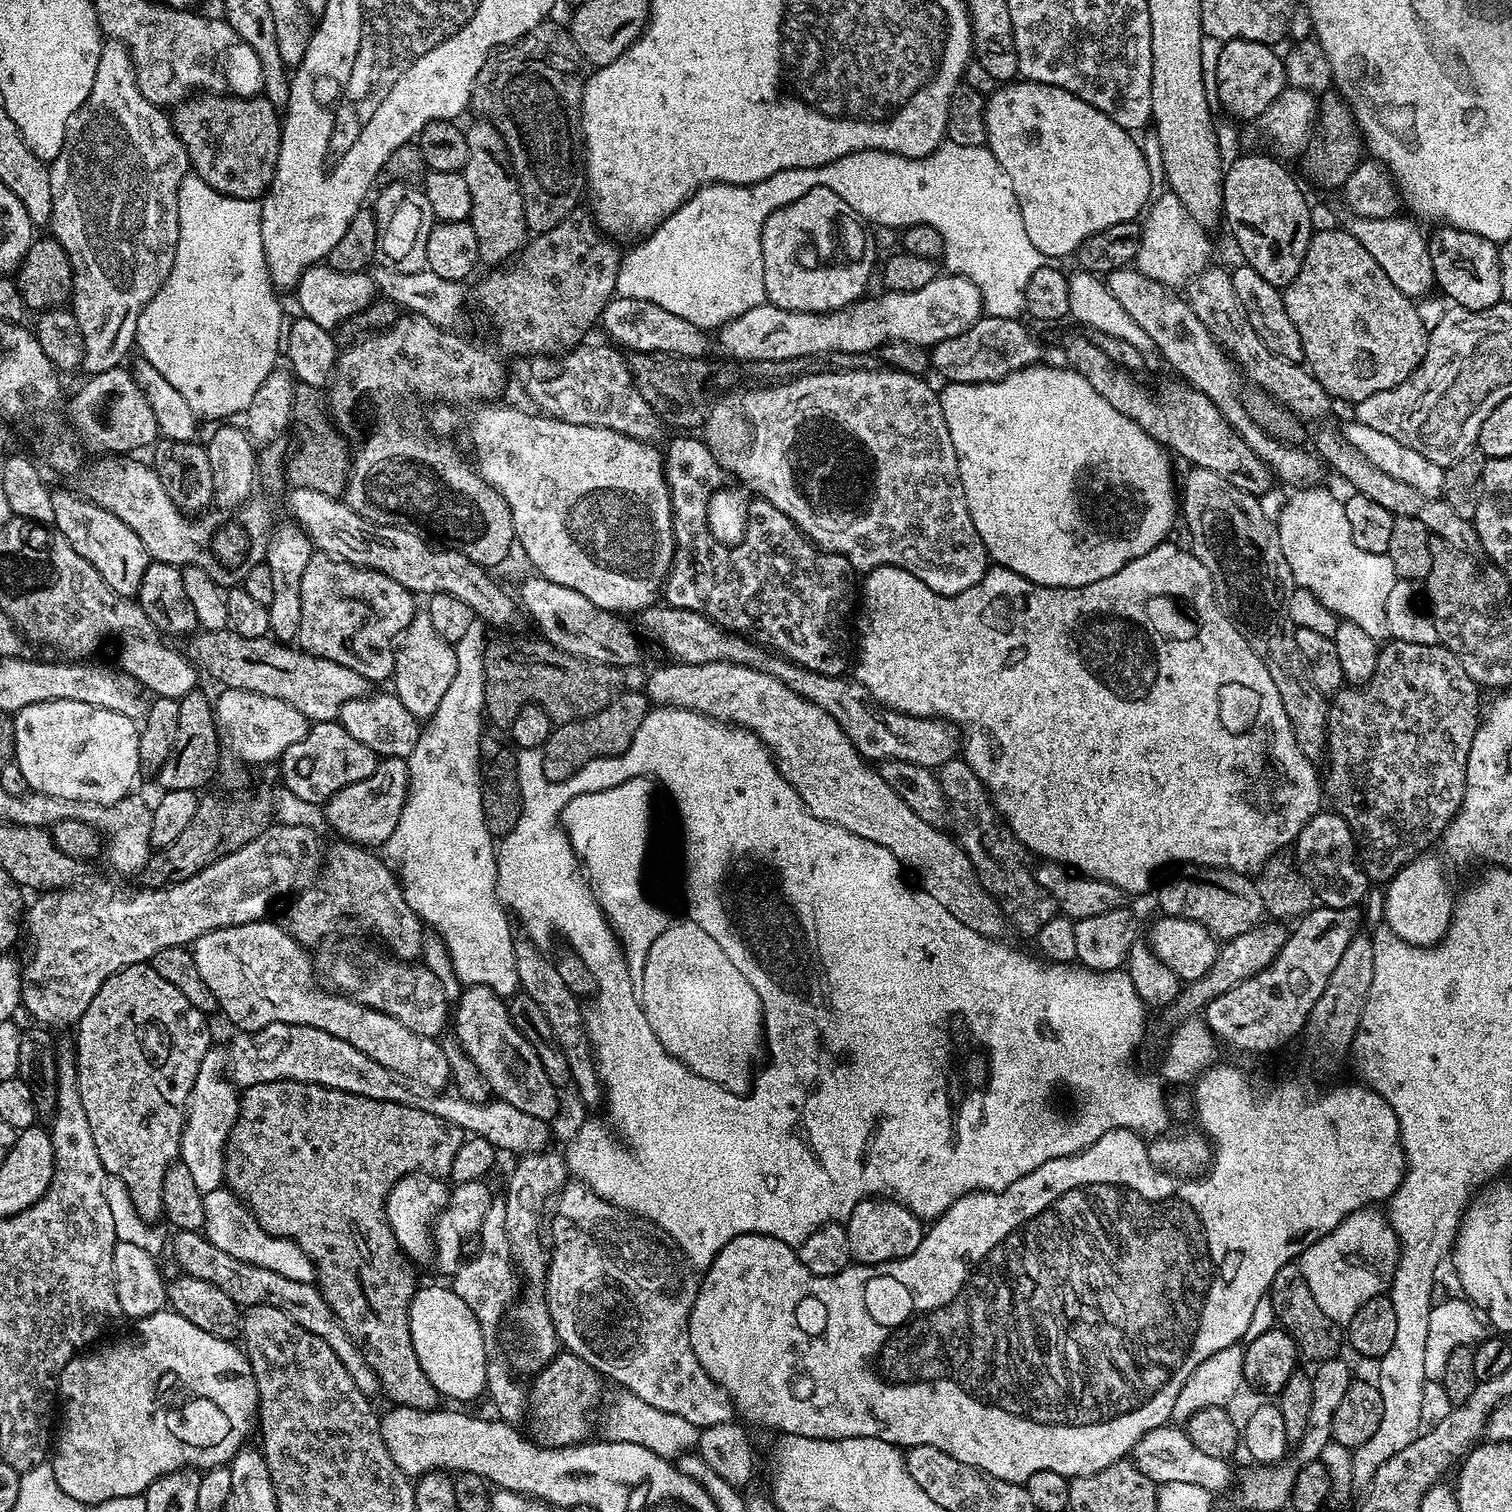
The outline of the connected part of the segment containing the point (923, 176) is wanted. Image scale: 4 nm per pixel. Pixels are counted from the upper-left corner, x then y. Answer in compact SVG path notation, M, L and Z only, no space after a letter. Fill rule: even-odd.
M945 142L940 147L935 148L930 155L922 157L921 160L906 158L905 156L899 156L893 152L883 152L882 150L862 150L861 152L852 153L851 156L838 158L821 168L782 170L778 174L770 174L770 178L766 178L757 184L705 184L685 204L677 204L674 214L667 216L653 232L649 232L639 243L632 246L637 246L637 248L632 248L629 252L625 251L623 253L620 269L618 270L618 278L616 279L616 296L638 298L642 302L654 302L654 306L662 306L662 310L670 310L670 314L674 314L678 318L686 318L686 322L690 322L702 330L709 330L708 328L712 328L712 330L717 329L726 321L733 320L735 316L746 314L746 310L754 310L754 306L765 303L766 300L764 295L764 267L762 266L762 238L760 237L766 218L770 218L770 214L779 208L785 208L790 202L802 198L802 194L806 194L810 190L821 186L833 188L835 192L845 197L849 206L857 209L861 220L869 225L892 227L897 230L903 230L915 224L934 226L934 230L938 230L938 234L942 234L944 244L952 244L952 266L948 272L953 276L965 276L967 280L974 282L978 286L980 297L984 299L985 305L1023 305L1026 298L1026 282L1030 282L1030 277L1034 275L1034 270L1038 270L1046 263L1045 256L1036 249L1034 242L1030 242L1030 234L1026 234L1026 226L1022 222L1022 210L1020 209L1018 198L1014 194L1014 186L1010 182L1006 170L1002 170L1002 166L996 161L991 150L986 146L958 146L951 142Z

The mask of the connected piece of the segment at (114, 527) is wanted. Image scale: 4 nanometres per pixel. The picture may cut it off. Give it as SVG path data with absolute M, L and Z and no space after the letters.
M53 487L50 503L54 505L56 531L64 535L66 542L70 542L70 546L74 546L74 550L78 550L78 554L82 554L82 558L98 570L98 574L102 574L113 590L122 596L135 597L150 563L146 546L142 546L142 538L138 538L138 534L134 534L122 518L110 514L110 510L92 503L83 495L75 496L68 488Z

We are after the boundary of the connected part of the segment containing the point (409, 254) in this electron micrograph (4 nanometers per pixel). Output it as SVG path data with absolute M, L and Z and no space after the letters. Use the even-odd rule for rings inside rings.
M392 184L379 189L380 197L376 200L374 211L378 230L380 231L379 255L385 256L387 263L398 269L399 272L422 272L427 269L428 259L426 258L426 244L430 242L432 225L437 223L434 210L430 210L430 198L426 198L423 187L414 184Z

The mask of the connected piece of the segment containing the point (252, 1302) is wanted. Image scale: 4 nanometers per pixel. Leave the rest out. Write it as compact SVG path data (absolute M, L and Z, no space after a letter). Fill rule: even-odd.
M177 1231L175 1235L174 1259L179 1264L181 1273L205 1282L212 1282L227 1297L232 1298L241 1309L250 1306L281 1308L307 1332L318 1334L318 1338L322 1338L322 1342L326 1342L326 1346L330 1346L330 1350L338 1354L338 1358L346 1366L346 1374L354 1378L354 1384L358 1386L358 1390L362 1390L364 1396L376 1398L376 1395L381 1395L382 1387L378 1374L372 1369L370 1362L365 1358L351 1334L342 1326L334 1310L330 1310L326 1298L320 1293L315 1283L294 1282L294 1278L282 1278L282 1274L274 1274L274 1270L262 1270L262 1266L242 1262L234 1258L234 1254L226 1254L226 1250L218 1250L218 1246L214 1246L214 1242L210 1242L203 1231Z

